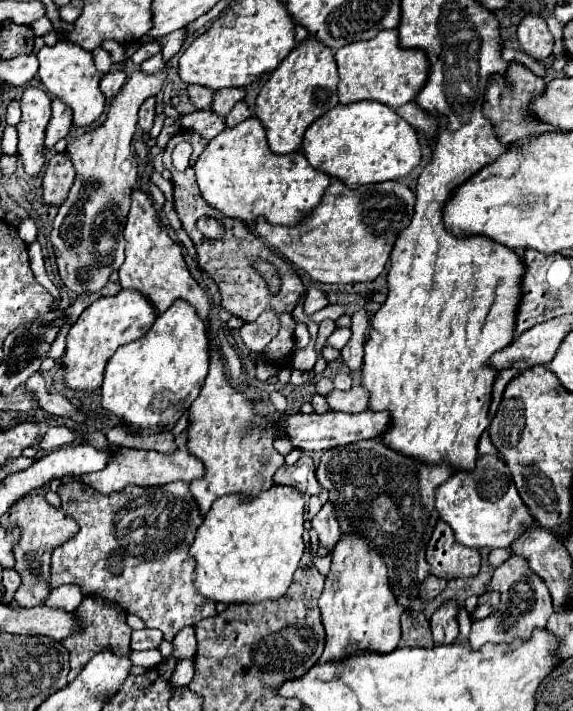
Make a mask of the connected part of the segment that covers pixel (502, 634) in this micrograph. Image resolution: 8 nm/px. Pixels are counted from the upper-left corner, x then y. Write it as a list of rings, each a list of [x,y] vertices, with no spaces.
[[[511,556],[495,570],[489,590],[499,590],[501,602],[497,606],[497,612],[493,612],[493,616],[487,616],[483,620],[473,622],[473,628],[469,634],[469,644],[473,650],[481,648],[487,642],[511,644],[513,640],[529,640],[533,630],[545,628],[549,616],[553,614],[549,588],[535,572],[529,570],[527,562],[521,556]]]

